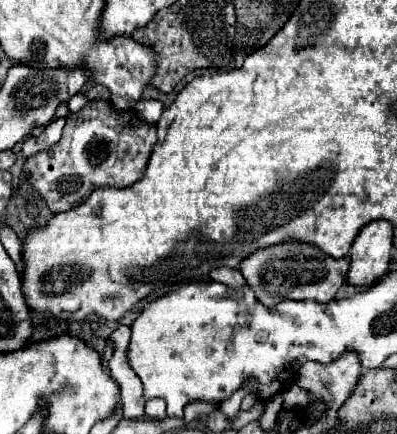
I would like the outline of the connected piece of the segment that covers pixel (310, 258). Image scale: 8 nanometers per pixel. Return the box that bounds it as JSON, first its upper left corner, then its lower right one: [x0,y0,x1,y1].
[239,240,349,306]

